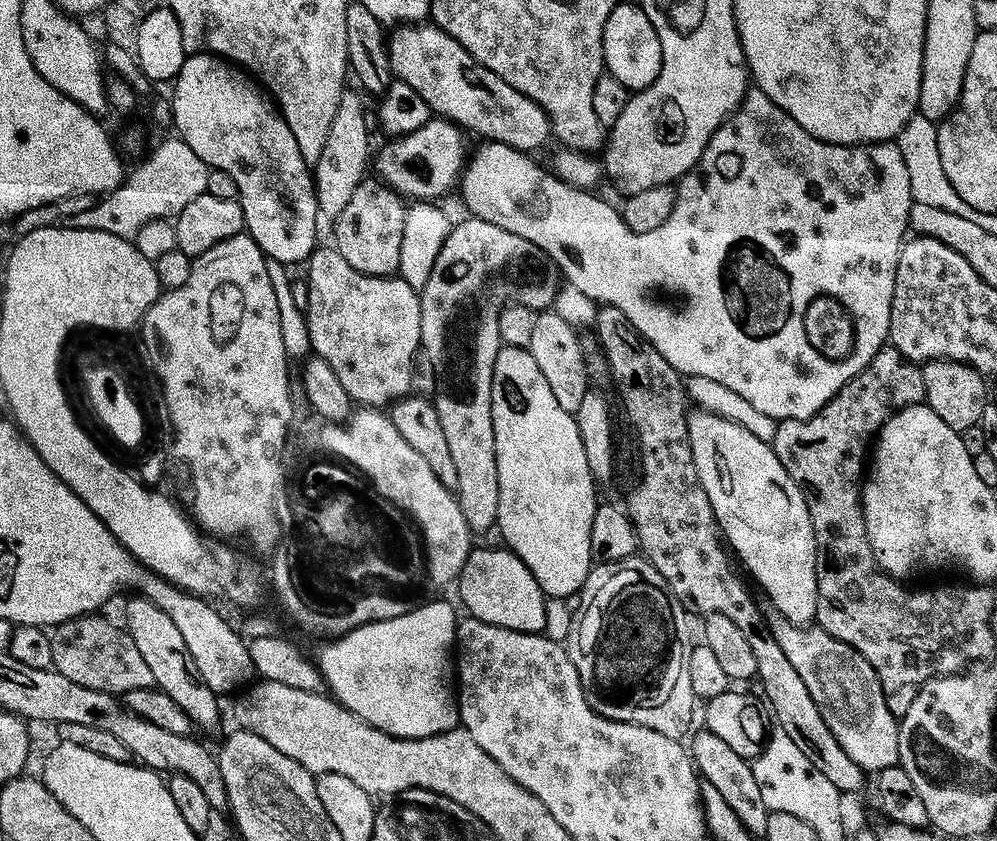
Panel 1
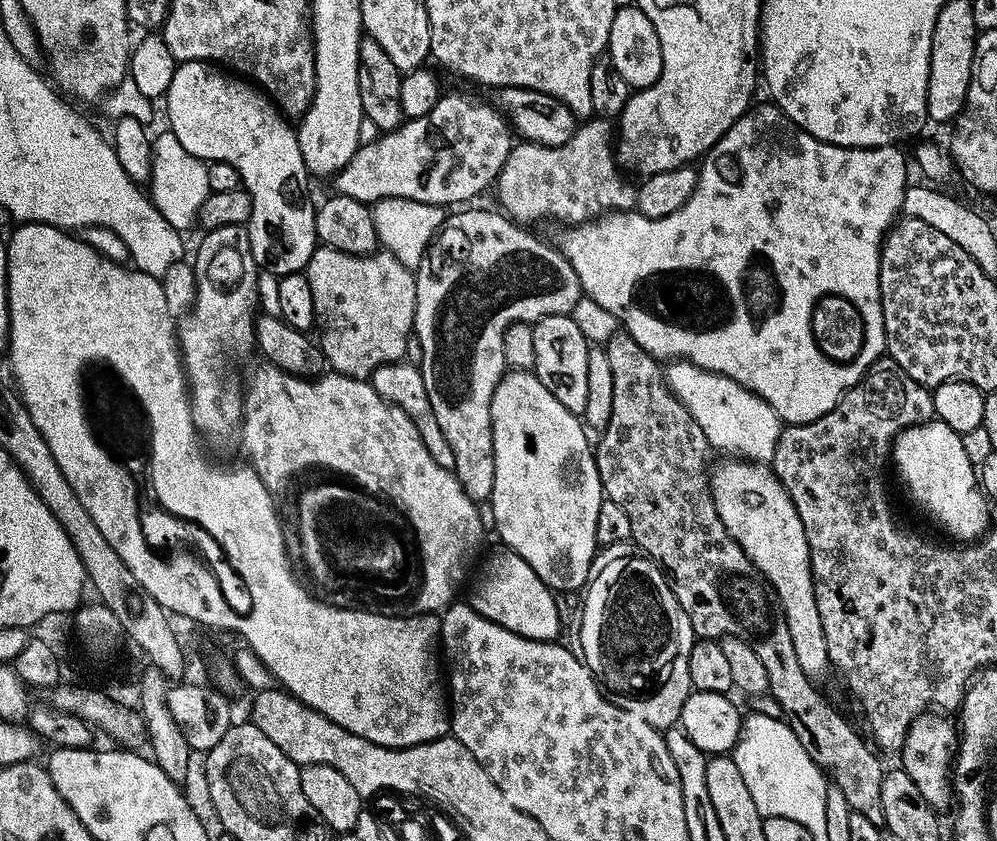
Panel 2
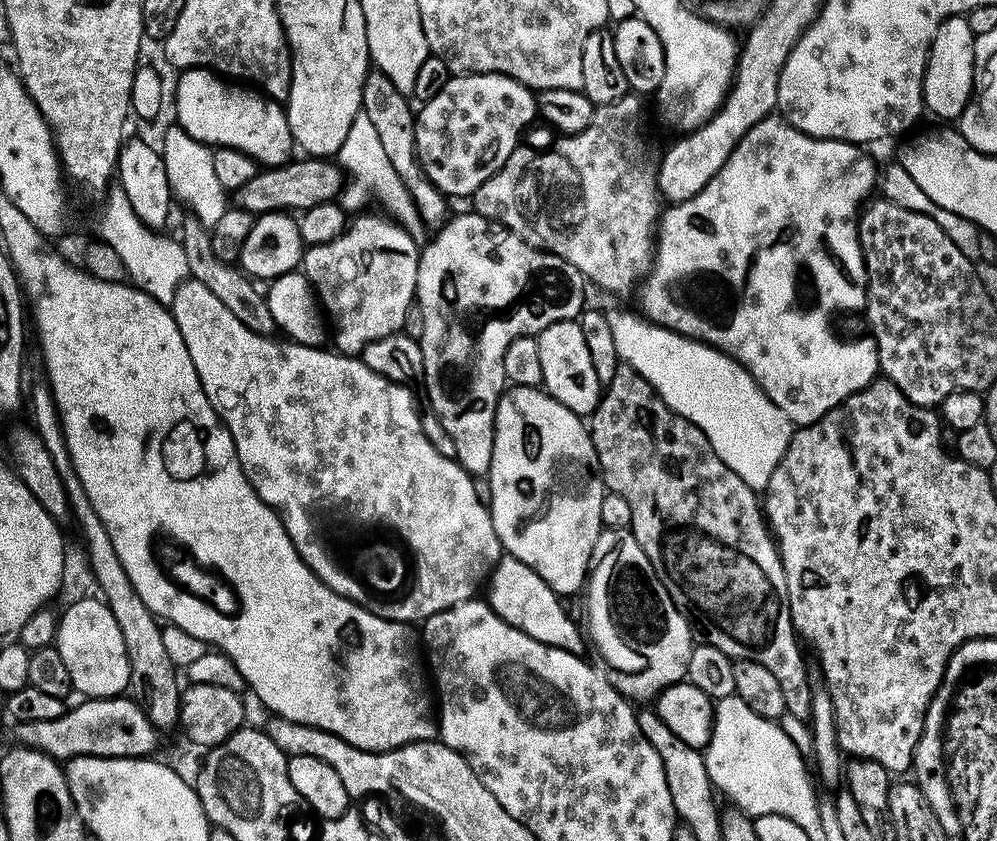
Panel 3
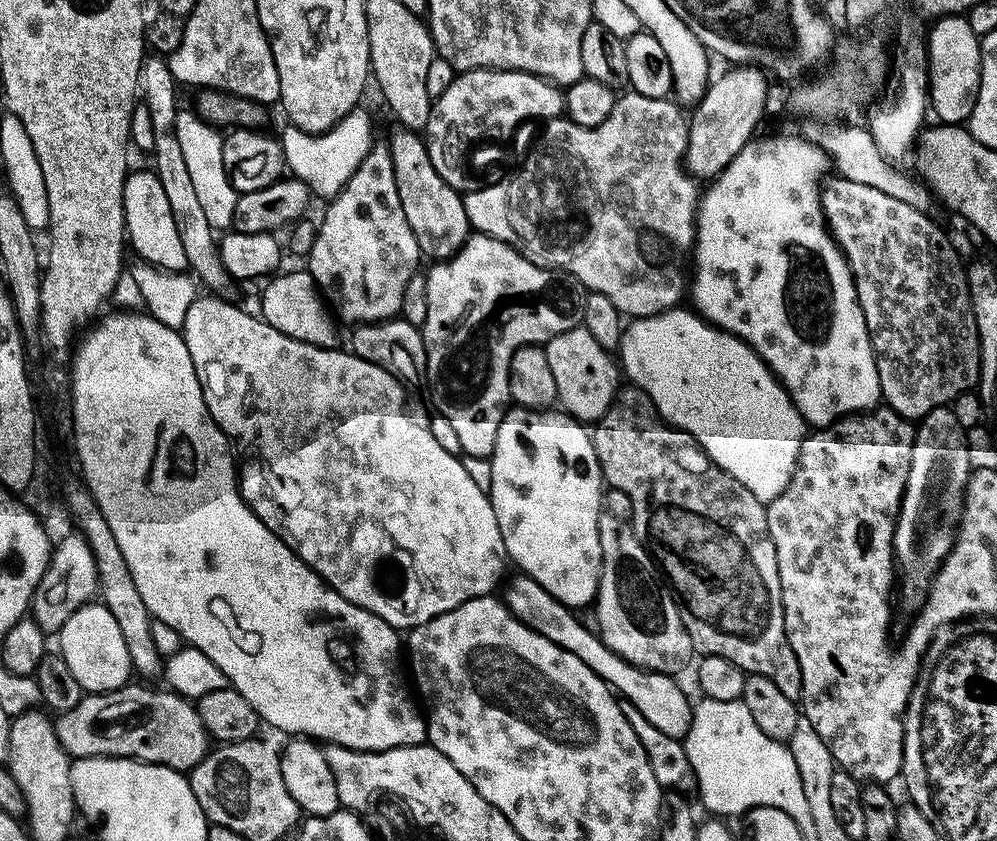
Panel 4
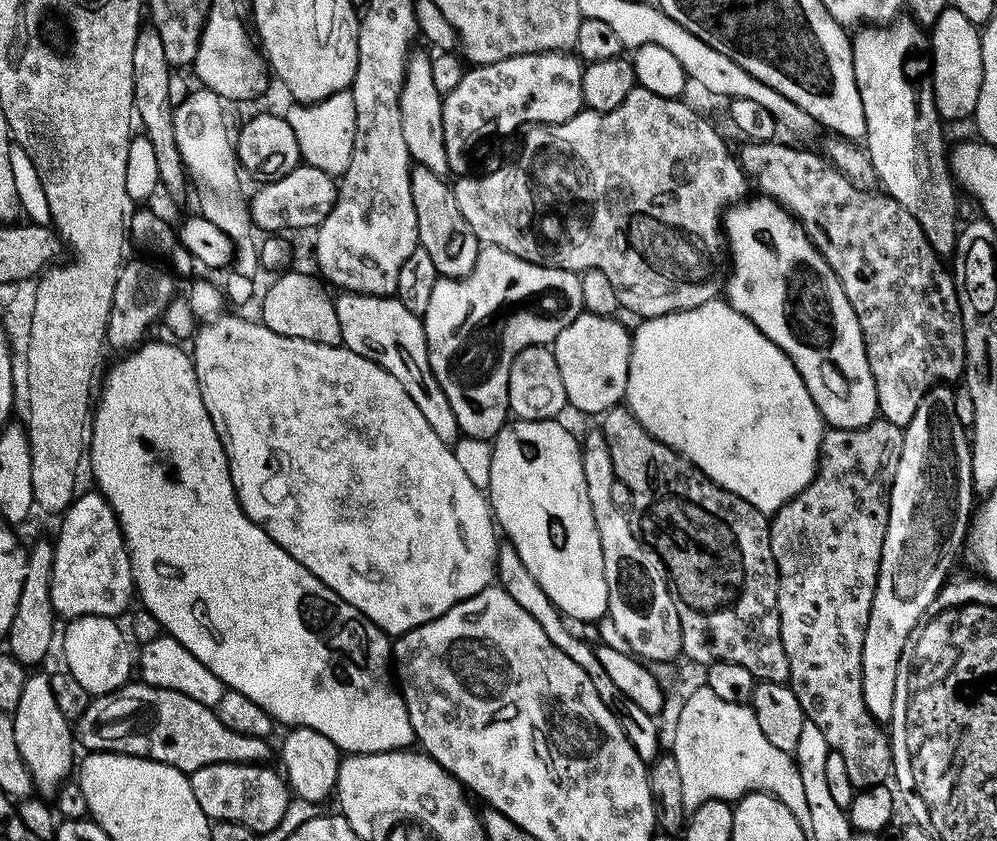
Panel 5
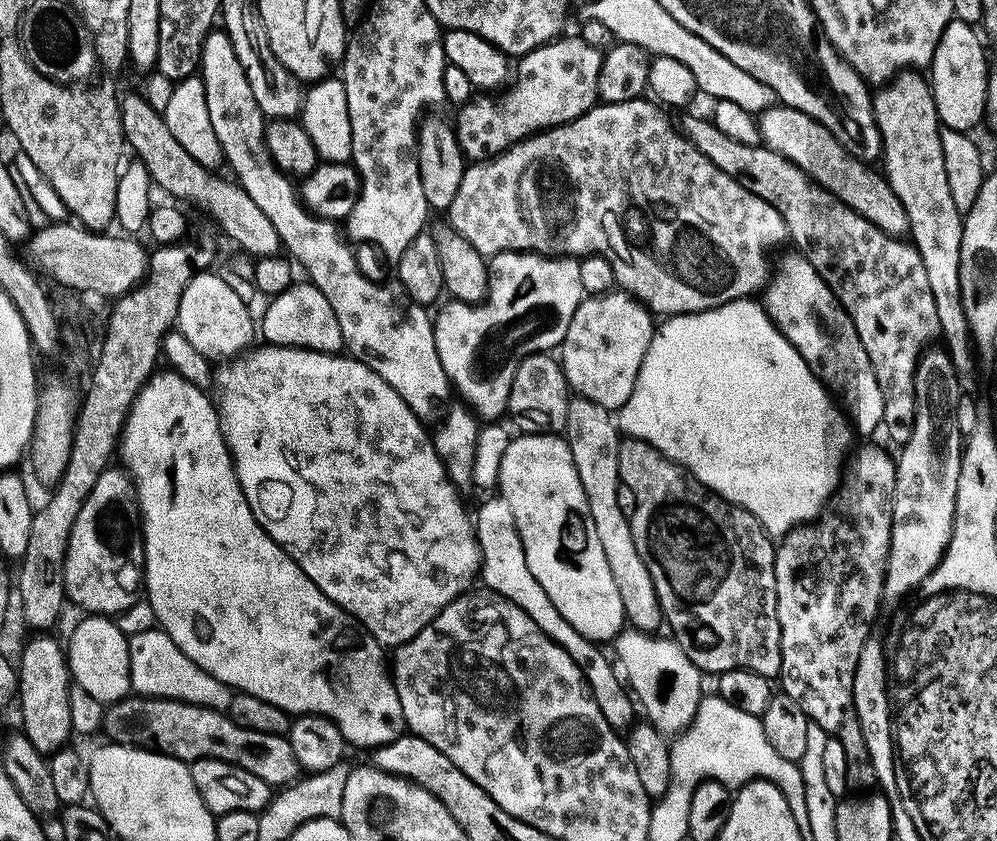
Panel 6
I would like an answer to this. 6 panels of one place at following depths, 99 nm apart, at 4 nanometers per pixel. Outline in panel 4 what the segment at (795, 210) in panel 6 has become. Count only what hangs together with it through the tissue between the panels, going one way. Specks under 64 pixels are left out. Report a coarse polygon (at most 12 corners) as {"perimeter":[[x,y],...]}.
{"perimeter":[[842,175],[848,259],[883,403],[913,422],[980,382],[965,261]]}

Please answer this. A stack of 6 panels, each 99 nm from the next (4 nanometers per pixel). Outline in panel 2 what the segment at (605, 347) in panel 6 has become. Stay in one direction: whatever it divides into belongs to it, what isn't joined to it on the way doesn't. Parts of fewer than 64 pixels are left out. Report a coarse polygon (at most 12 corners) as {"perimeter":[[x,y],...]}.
{"perimeter":[[568,314],[532,324],[536,376],[586,410],[589,337]]}

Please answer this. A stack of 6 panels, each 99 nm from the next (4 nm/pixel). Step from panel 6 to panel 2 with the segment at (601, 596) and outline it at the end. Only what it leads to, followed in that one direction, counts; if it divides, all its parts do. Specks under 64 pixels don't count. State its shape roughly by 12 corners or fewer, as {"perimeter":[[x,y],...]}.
{"perimeter":[[536,376],[490,402],[499,543],[583,589],[606,497],[575,416]]}

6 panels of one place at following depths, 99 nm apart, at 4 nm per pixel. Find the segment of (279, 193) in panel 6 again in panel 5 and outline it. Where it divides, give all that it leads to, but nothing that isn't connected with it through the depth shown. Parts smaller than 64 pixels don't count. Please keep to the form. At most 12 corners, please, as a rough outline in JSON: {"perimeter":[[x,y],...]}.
{"perimeter":[[341,291],[340,344],[402,382],[430,430],[462,433],[423,319],[391,296]]}

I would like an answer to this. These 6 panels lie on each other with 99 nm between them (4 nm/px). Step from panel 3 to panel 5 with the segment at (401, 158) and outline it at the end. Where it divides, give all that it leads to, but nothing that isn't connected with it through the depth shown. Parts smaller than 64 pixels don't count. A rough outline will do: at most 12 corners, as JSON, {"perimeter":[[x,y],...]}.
{"perimeter":[[413,167],[419,248],[436,273],[474,270],[482,245],[453,185]]}

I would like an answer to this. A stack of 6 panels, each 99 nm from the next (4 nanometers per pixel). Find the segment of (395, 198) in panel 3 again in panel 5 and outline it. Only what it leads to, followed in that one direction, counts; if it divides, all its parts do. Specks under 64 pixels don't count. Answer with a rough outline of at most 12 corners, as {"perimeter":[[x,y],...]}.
{"perimeter":[[354,98],[292,102],[282,115],[301,161],[343,176],[354,154]]}

